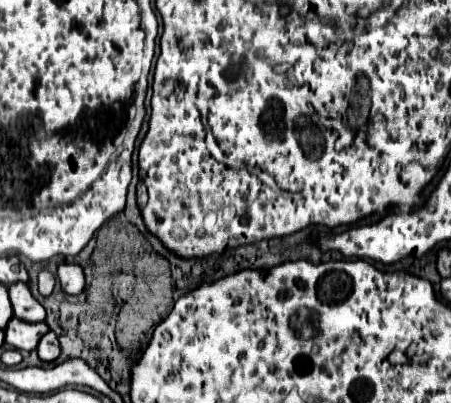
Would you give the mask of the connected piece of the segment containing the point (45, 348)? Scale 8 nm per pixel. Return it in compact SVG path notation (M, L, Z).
M46 333L40 343L38 343L38 355L42 361L56 361L58 355L60 355L60 343L58 343L58 337L56 333Z

